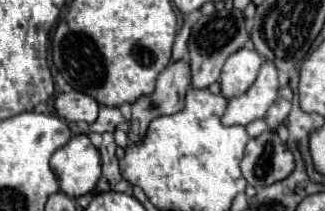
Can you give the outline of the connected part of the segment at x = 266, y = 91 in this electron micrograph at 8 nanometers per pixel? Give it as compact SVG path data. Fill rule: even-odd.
M265 61L257 81L239 97L227 101L227 111L223 113L223 125L243 125L247 127L255 119L263 119L269 105L275 101L279 91L277 69L271 61Z

